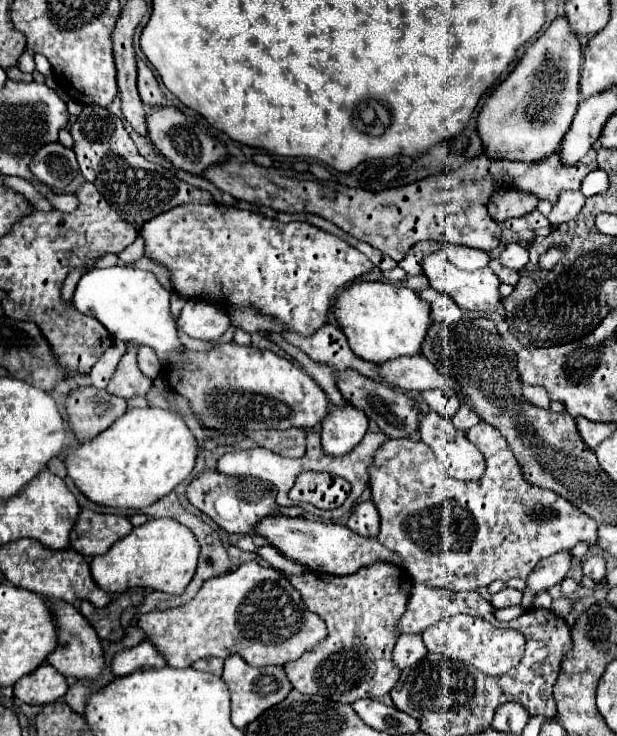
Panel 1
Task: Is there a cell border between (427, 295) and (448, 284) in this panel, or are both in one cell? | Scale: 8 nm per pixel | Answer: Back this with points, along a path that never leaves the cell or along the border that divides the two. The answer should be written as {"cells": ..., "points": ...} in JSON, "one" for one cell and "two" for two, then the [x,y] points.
{"cells":"two","points":[[430,287],[437,290],[437,292],[450,296],[457,303],[457,306],[462,308],[464,313]]}

